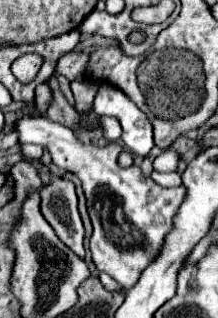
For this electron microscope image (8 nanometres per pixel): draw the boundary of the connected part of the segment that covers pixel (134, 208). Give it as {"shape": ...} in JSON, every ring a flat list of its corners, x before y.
{"shape":[[24,117,18,121,16,131,20,143,42,145,52,155,54,165,68,169,82,181,88,199,88,213,94,225,90,251,96,269,108,273,124,289,136,285,150,259,158,255,162,235,170,231,170,219,174,217,178,203,182,203,182,187,162,189,152,179,146,179,138,167,132,165,122,169,118,165,118,155,122,151,120,143,108,143,104,147,84,145,68,127,46,117]]}

